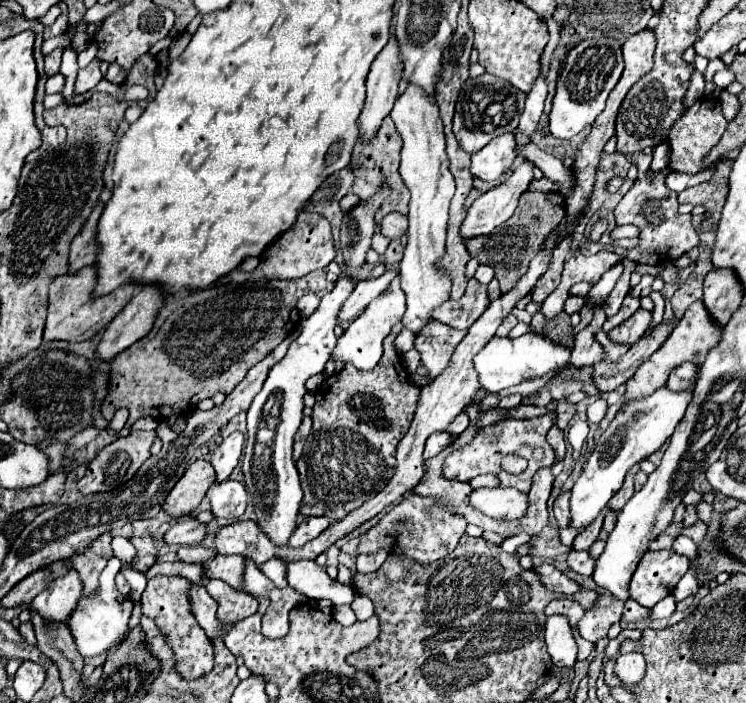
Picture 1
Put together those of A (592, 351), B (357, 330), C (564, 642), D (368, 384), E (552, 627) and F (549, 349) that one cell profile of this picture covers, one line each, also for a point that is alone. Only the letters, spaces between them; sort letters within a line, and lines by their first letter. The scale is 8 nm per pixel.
A
B
C E
D
F

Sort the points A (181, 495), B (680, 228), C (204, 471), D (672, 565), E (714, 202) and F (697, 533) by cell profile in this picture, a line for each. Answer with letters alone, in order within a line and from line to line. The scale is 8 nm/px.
A C
B
D
E
F

